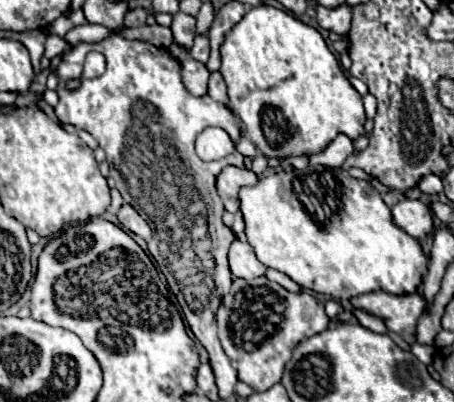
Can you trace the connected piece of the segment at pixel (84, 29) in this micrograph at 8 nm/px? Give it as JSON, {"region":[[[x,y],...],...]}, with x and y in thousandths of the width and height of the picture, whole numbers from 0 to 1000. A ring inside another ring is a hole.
{"region":[[[185,60],[185,65],[159,70],[141,95],[145,95],[145,104],[154,104],[154,114],[163,114],[172,104],[216,104],[216,95],[225,95],[225,85],[242,85],[242,70]]]}

